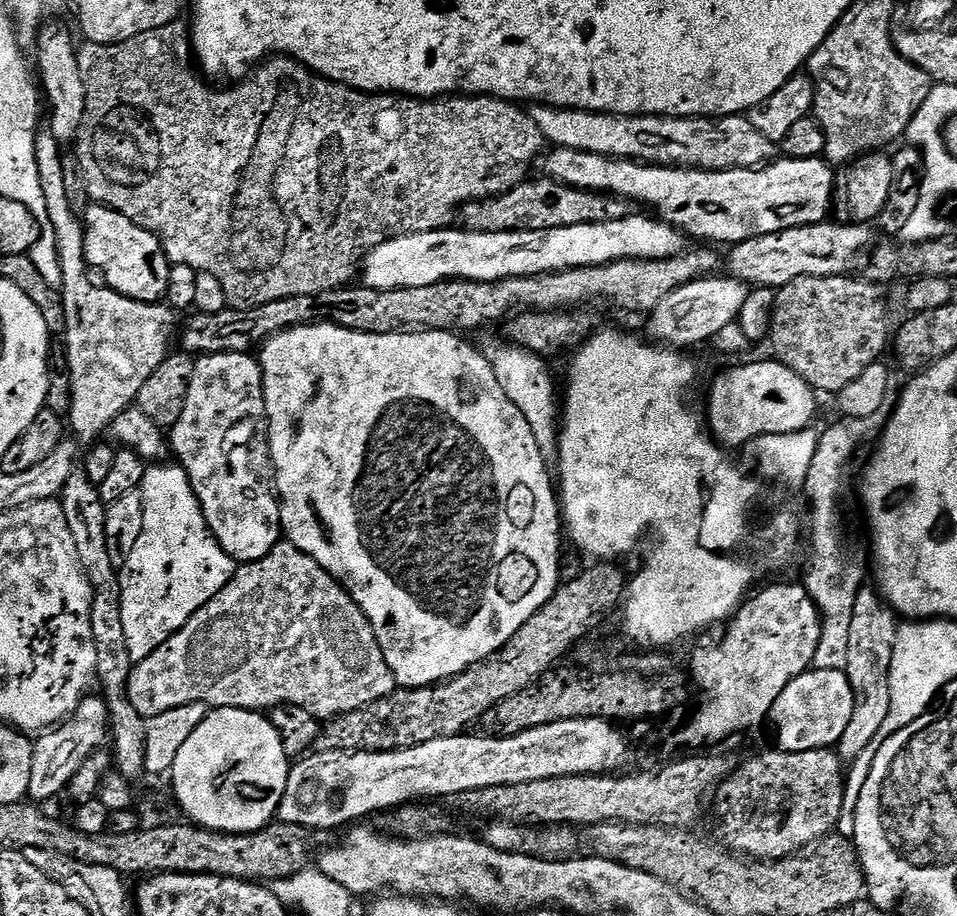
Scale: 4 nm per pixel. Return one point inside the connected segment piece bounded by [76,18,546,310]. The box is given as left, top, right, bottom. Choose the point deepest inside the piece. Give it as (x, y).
(280, 184)

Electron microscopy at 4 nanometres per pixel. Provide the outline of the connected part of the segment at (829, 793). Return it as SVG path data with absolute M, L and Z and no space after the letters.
M819 748L805 752L775 750L748 760L737 767L716 789L716 820L720 823L719 843L753 860L781 860L795 856L815 845L816 841L837 831L836 823L844 812L844 768L839 751Z

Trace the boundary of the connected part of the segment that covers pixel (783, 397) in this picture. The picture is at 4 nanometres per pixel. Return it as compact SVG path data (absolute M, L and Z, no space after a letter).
M775 358L760 360L757 364L732 368L713 382L712 393L708 396L706 424L711 435L729 449L770 434L786 434L792 438L803 428L813 427L816 399L818 396L814 389L794 374L794 370Z

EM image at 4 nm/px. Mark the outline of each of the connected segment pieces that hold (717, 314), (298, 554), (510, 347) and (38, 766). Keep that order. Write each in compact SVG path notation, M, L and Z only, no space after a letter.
M701 278L674 290L667 298L662 298L658 306L647 317L647 335L653 341L677 350L692 350L695 344L715 341L716 336L726 326L737 323L740 311L747 304L749 285L741 280L723 278Z
M281 542L274 546L274 550L270 550L270 554L266 554L266 558L255 560L249 564L240 564L228 585L218 594L214 594L214 598L210 598L204 606L198 609L181 629L177 630L168 641L158 646L144 661L133 663L132 673L128 679L128 697L134 710L138 710L138 714L145 718L191 704L207 704L212 710L218 708L271 710L277 708L279 704L293 704L302 706L302 710L310 710L310 714L315 716L331 718L346 714L350 710L358 710L383 696L389 696L396 691L397 687L390 666L386 666L382 646L378 646L374 626L370 626L370 622L358 606L358 602L354 602L354 598L346 591L343 584L332 577L325 568L318 566L318 562L314 562L314 558L310 554L298 550L298 546Z
M486 338L479 343L479 349L495 370L498 384L502 386L511 401L522 410L526 422L530 422L530 430L534 430L534 442L538 442L538 450L545 461L552 462L558 456L558 388L550 374L545 360L539 353L528 352L502 338Z
M89 694L81 700L76 711L62 724L45 731L35 741L34 770L30 774L28 796L33 801L52 800L63 788L67 789L82 766L101 751L104 739L110 736L108 706L99 695Z

